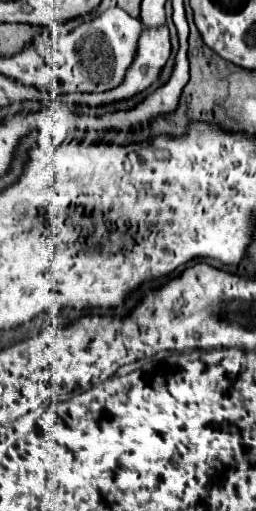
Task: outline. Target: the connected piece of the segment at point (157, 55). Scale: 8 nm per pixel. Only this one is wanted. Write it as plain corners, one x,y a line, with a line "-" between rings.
144,27
142,35
140,35
140,43
138,43
138,51
136,51
136,59
132,63
132,67
128,69
128,79
124,79
124,83
108,93
69,93
61,97
63,103
88,105
88,107
102,107
102,105
110,105
116,101
126,101
138,93
142,93
144,89
148,89
160,75
162,67
166,65
168,57
170,57
172,45
170,45
170,35
168,35
168,27
158,27
158,29
148,29

